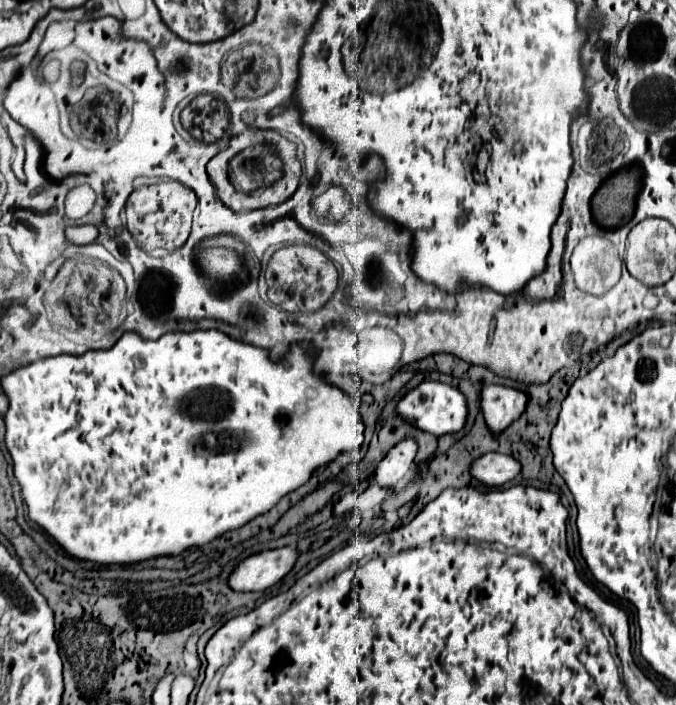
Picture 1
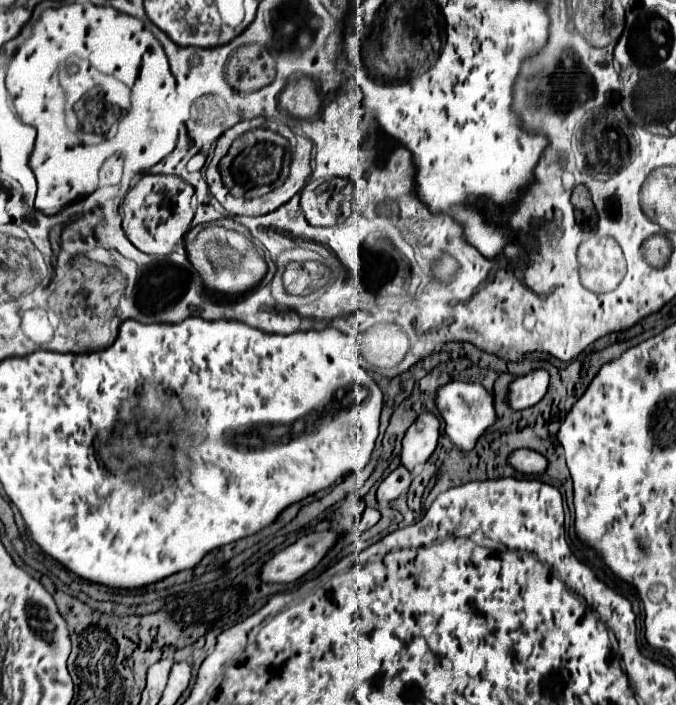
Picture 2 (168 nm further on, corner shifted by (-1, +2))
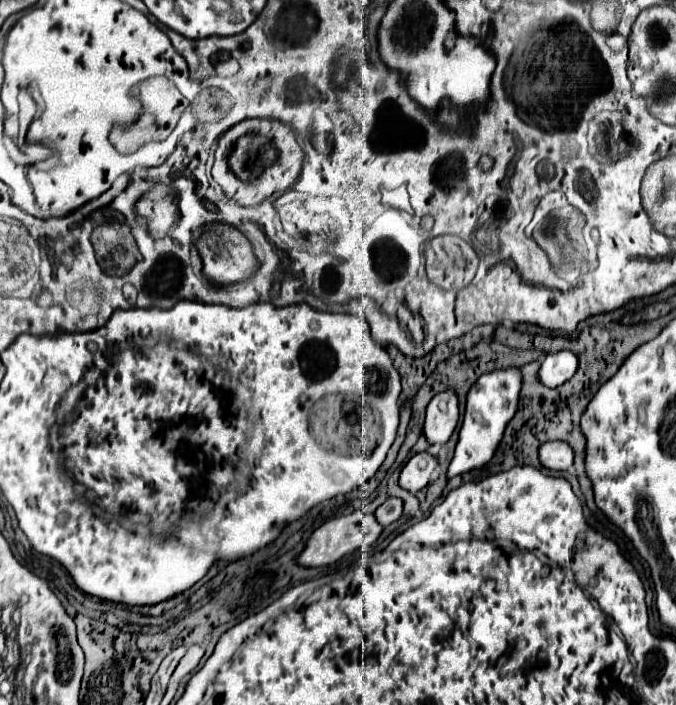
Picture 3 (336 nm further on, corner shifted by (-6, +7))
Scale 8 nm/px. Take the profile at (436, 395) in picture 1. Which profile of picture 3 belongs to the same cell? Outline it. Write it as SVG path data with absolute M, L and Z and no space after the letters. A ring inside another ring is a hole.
M520 368L492 370L492 372L482 374L478 378L478 382L468 392L466 414L464 414L464 422L460 428L460 440L456 444L456 454L454 454L450 468L448 468L448 478L476 470L476 468L482 468L492 460L492 456L494 456L494 452L496 452L496 448L504 436L508 422L514 418L514 414L518 410L520 390L522 390Z

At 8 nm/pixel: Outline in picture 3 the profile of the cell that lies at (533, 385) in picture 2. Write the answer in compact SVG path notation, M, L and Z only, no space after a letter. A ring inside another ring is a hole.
M560 350L560 352L548 354L546 360L542 360L540 382L548 388L556 388L574 376L574 372L578 370L578 364L580 364L578 354L574 354L570 350Z

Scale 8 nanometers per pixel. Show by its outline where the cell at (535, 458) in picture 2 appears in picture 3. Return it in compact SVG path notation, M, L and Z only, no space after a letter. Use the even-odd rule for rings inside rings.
M546 442L540 446L540 460L550 470L568 470L574 462L574 450L566 442Z

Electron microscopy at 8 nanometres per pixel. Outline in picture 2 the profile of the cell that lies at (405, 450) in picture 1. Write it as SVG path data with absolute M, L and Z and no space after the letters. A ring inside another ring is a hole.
M431 413L421 415L401 441L401 465L409 471L421 467L437 447L439 419Z

